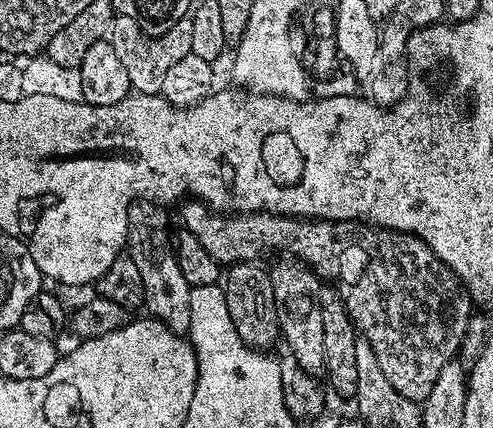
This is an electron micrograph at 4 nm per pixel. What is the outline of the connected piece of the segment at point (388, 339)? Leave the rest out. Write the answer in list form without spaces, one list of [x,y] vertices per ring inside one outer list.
[[[201,200],[183,201],[180,209],[182,209],[181,225],[188,232],[192,232],[192,236],[196,236],[196,240],[200,240],[200,244],[204,244],[204,248],[208,251],[208,256],[212,256],[218,263],[253,262],[259,257],[257,254],[289,256],[291,259],[300,261],[313,270],[323,283],[333,286],[337,290],[338,295],[344,300],[346,310],[350,313],[350,318],[360,331],[361,337],[366,338],[368,344],[372,344],[372,352],[376,352],[376,361],[380,364],[384,377],[391,382],[392,388],[396,388],[396,392],[400,392],[400,396],[408,396],[408,400],[419,404],[423,402],[428,396],[428,392],[432,392],[432,384],[436,384],[436,376],[440,376],[440,368],[444,368],[444,364],[455,361],[456,355],[461,351],[464,332],[468,328],[468,320],[472,313],[470,295],[466,293],[466,288],[462,285],[459,278],[443,264],[440,256],[436,256],[436,252],[432,252],[432,248],[428,248],[428,244],[424,244],[424,240],[420,240],[414,234],[401,234],[398,230],[383,230],[380,226],[372,226],[360,221],[333,222],[327,218],[293,218],[290,214],[268,214],[265,212],[257,214],[219,212],[211,210],[209,205]]]

